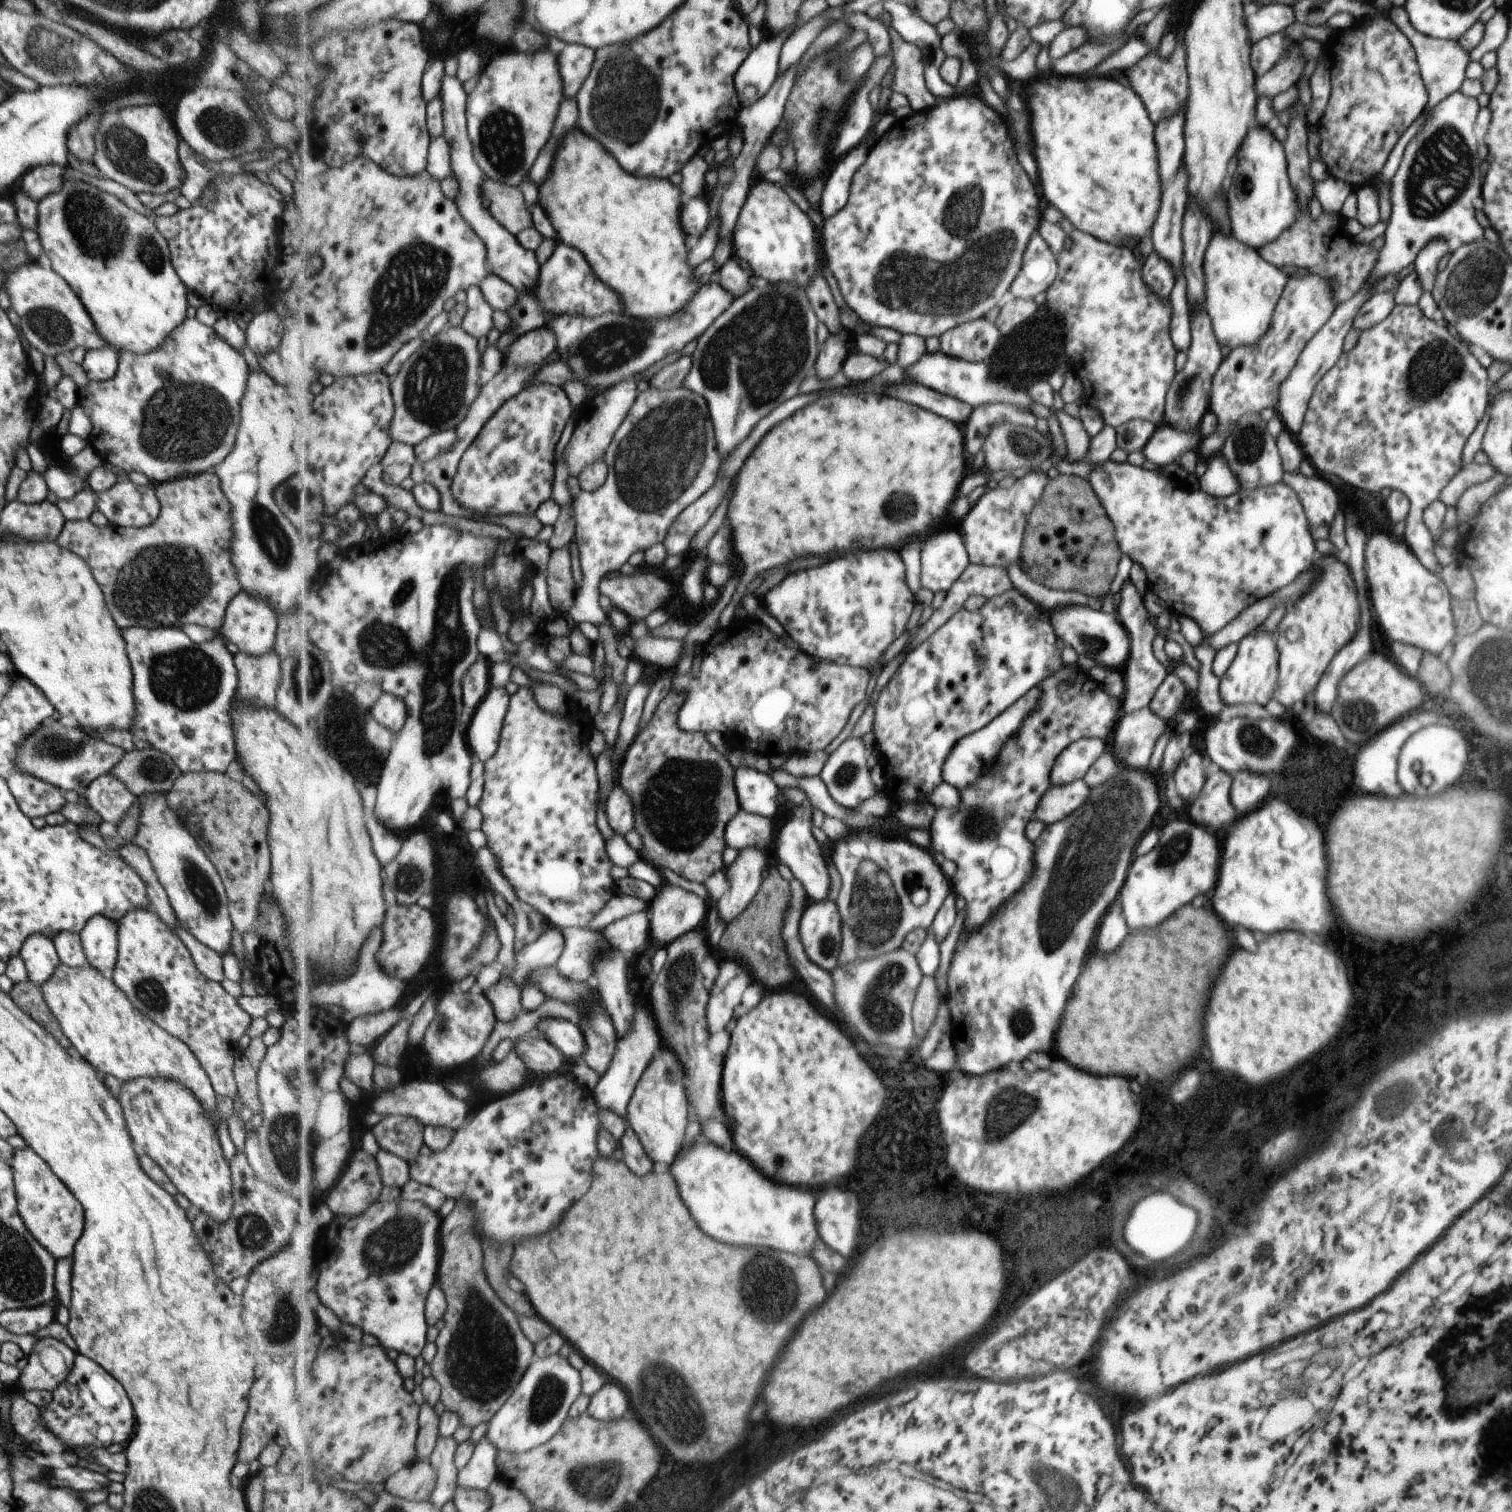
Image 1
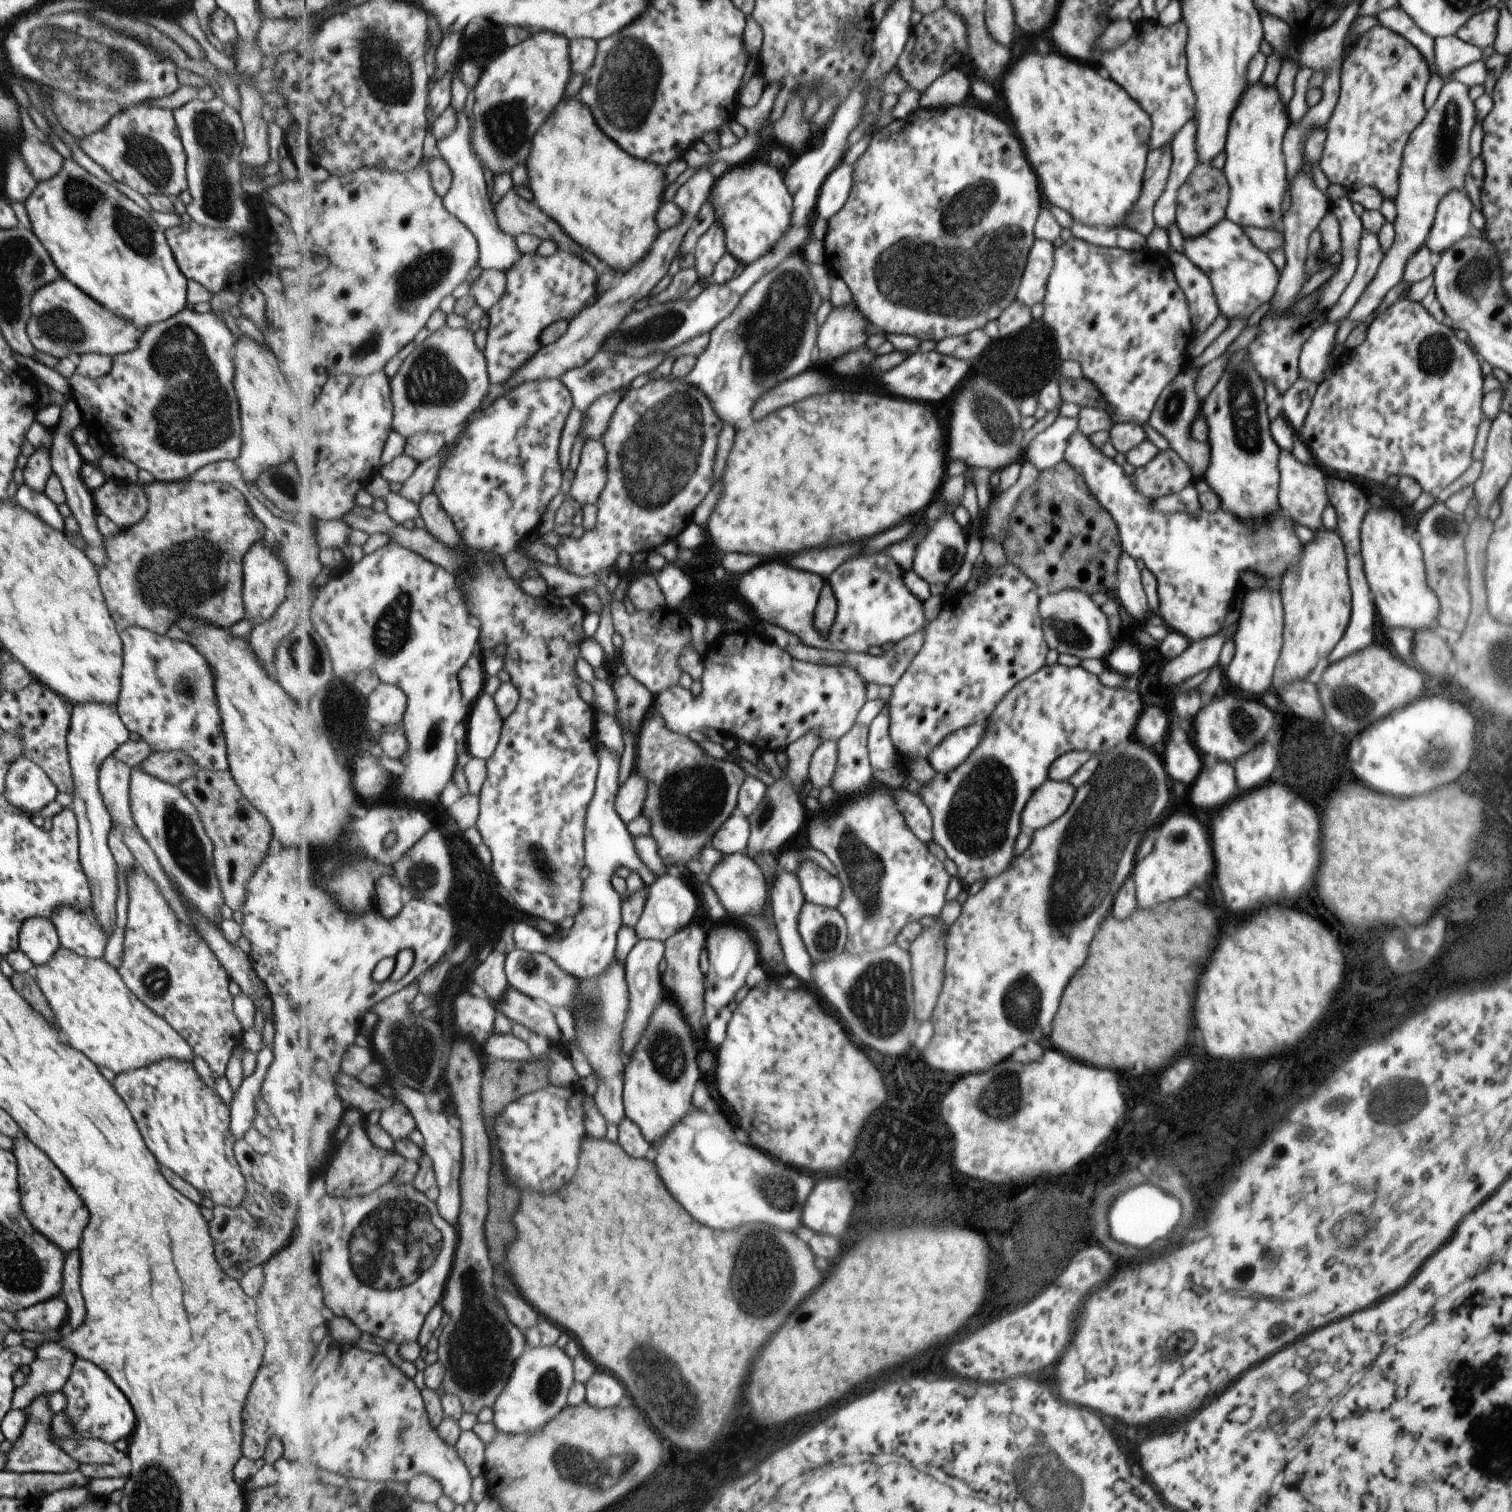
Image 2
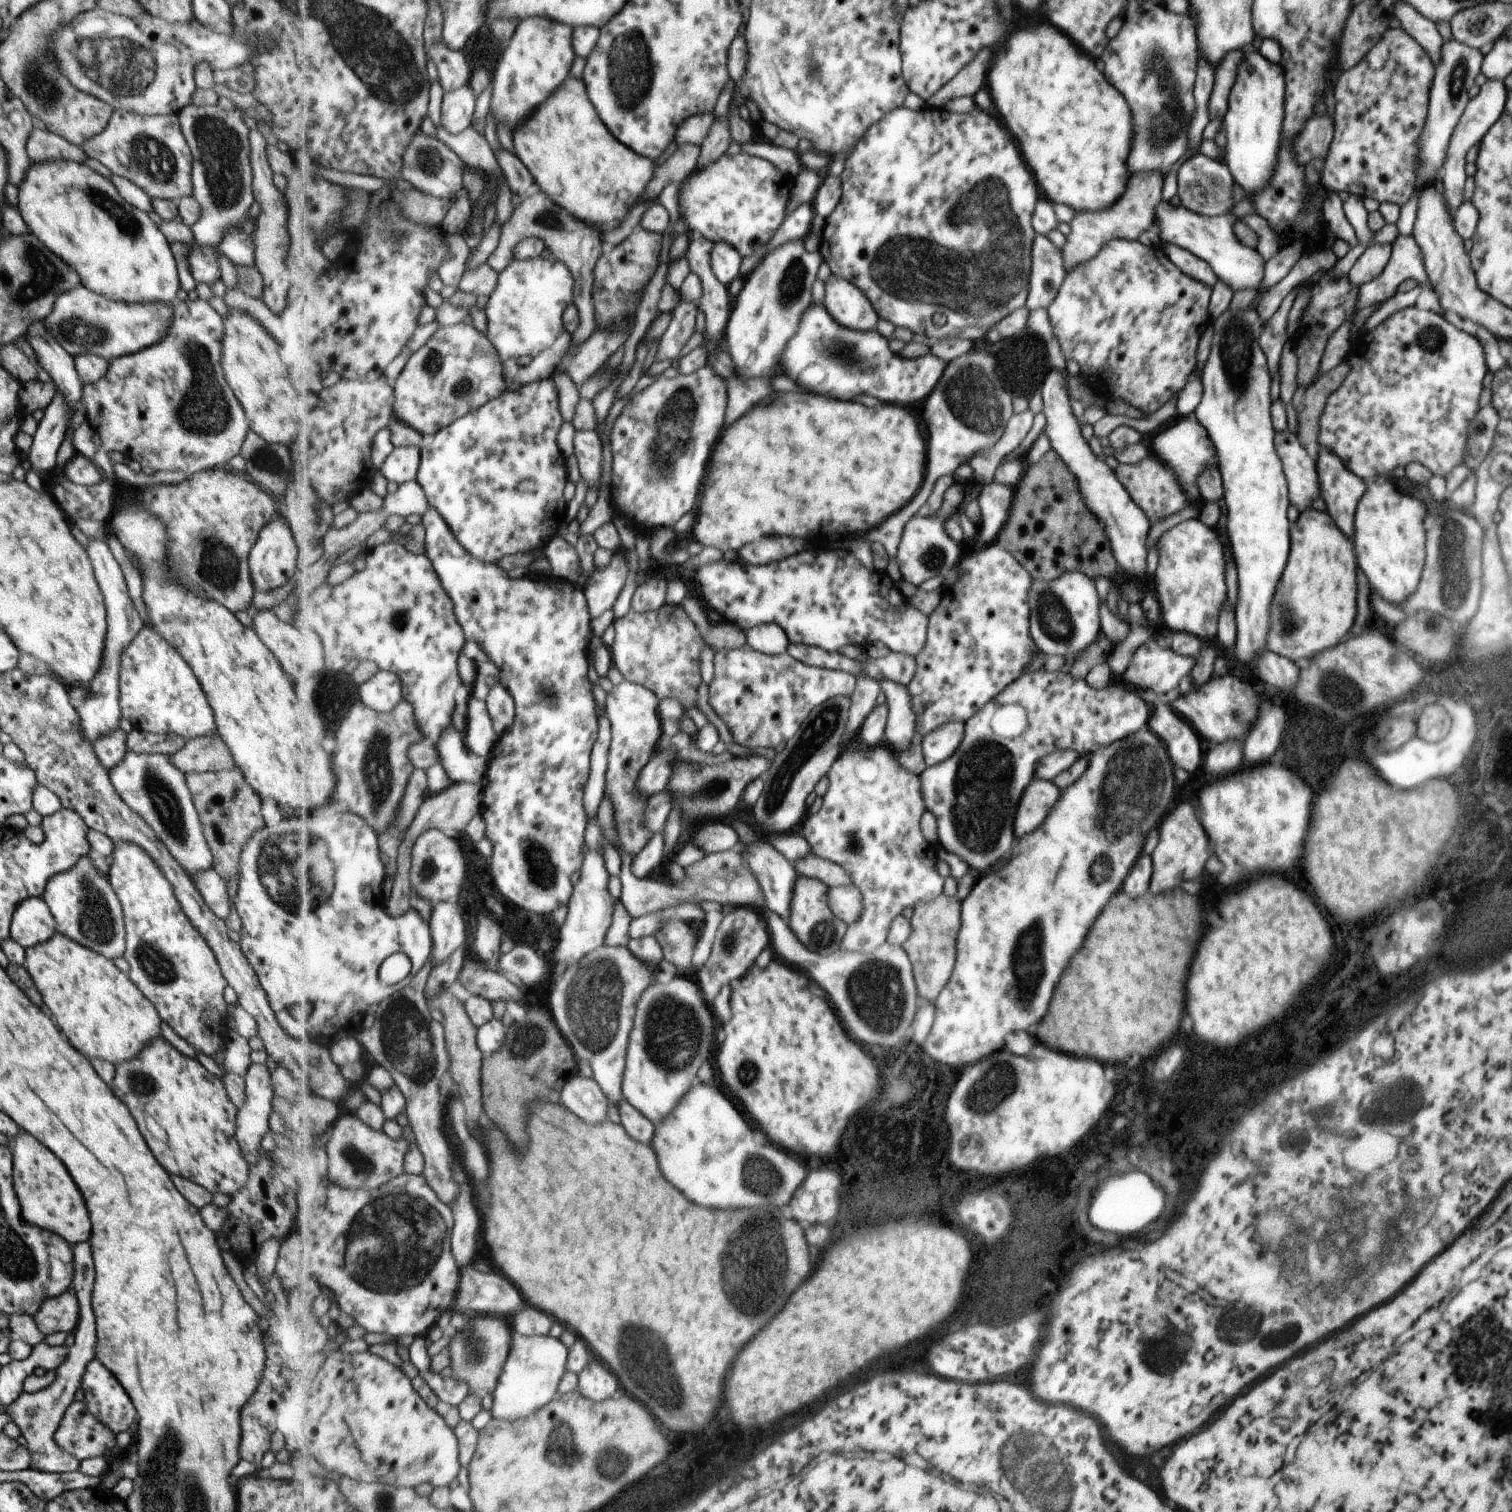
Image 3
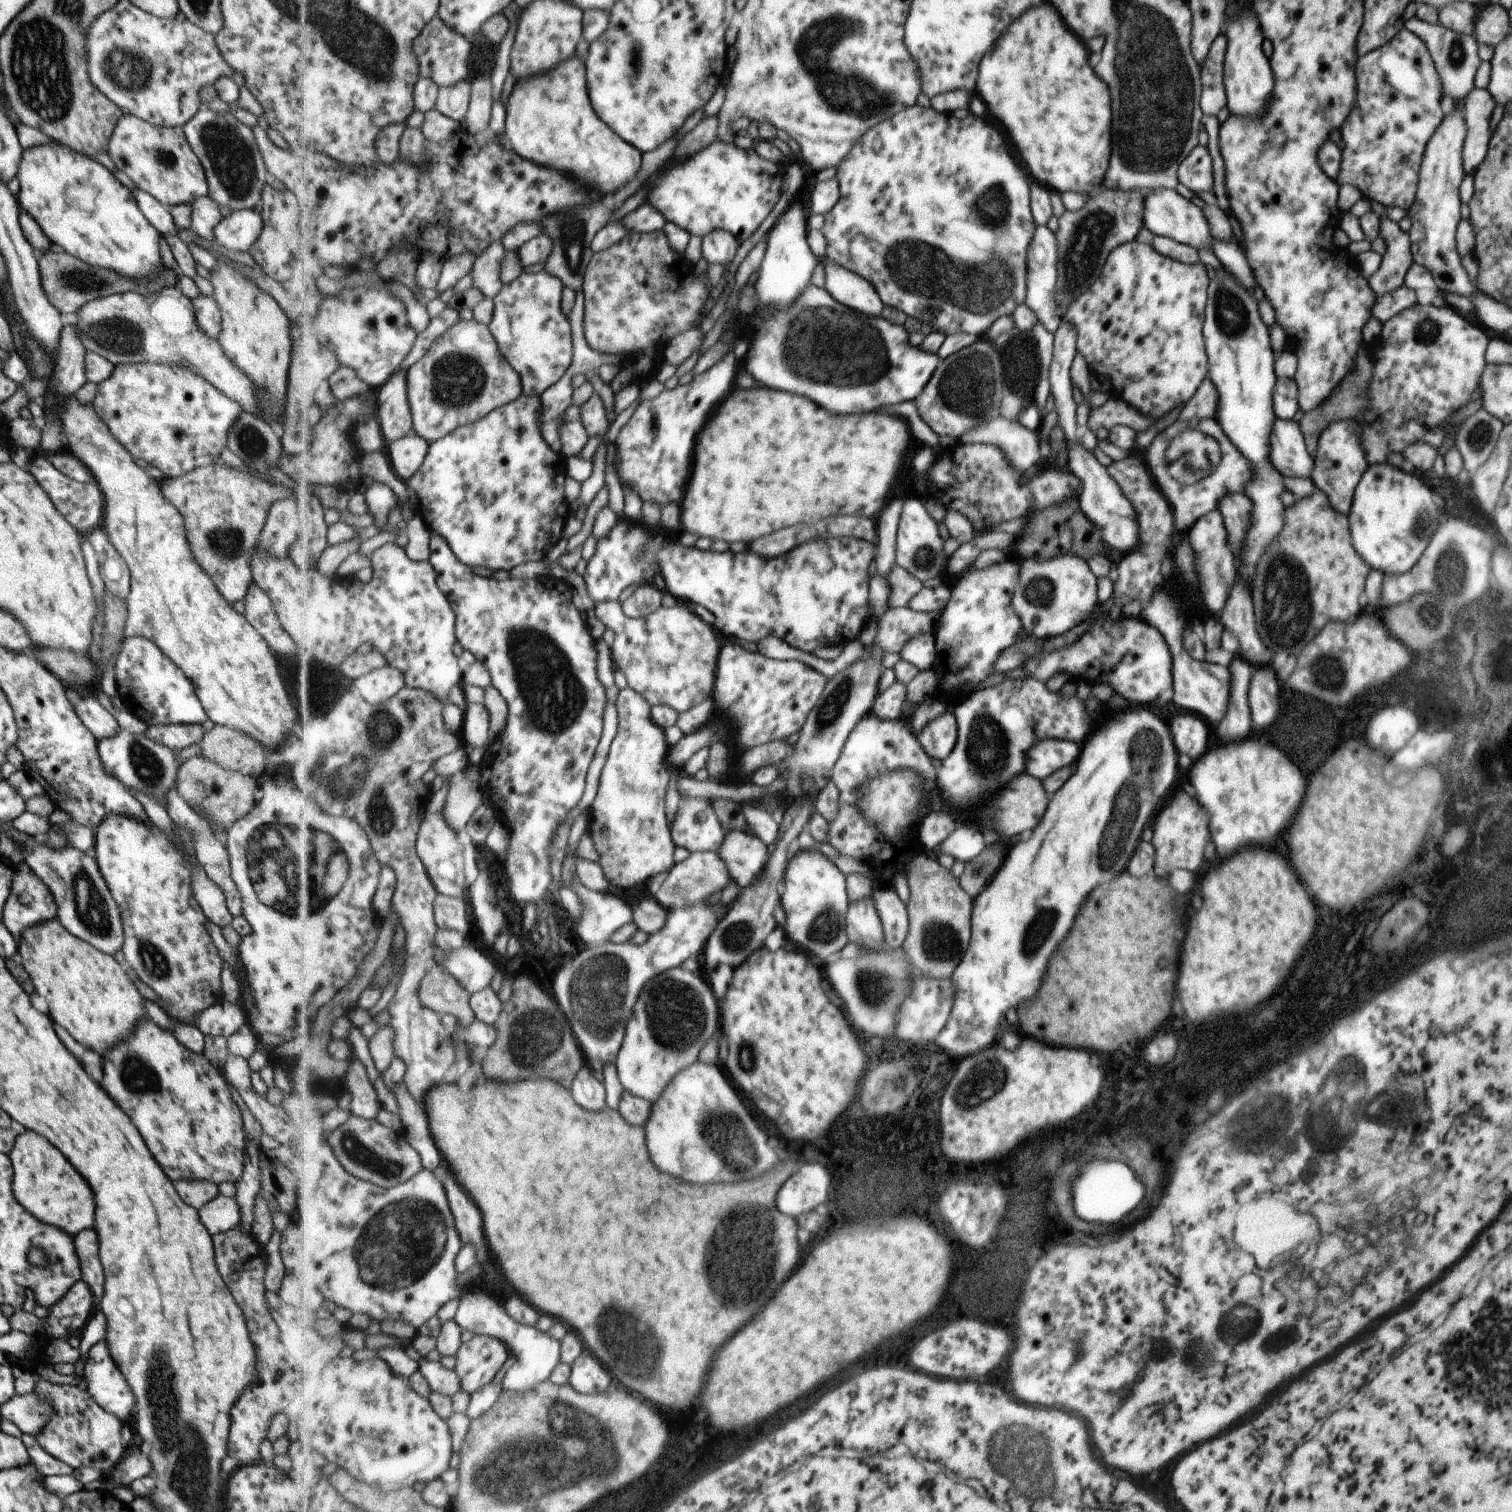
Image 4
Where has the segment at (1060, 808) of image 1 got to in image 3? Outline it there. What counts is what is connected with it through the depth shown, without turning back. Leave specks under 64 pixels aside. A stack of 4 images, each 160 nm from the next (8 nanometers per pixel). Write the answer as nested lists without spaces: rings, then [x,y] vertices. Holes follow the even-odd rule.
[[[1043,779],[1030,780],[1023,790],[1023,800],[1019,800],[1019,812],[1015,812],[1014,834],[1019,838],[1021,834],[1027,834],[1035,830],[1041,820],[1047,816],[1049,808],[1059,798],[1059,790],[1051,781]]]

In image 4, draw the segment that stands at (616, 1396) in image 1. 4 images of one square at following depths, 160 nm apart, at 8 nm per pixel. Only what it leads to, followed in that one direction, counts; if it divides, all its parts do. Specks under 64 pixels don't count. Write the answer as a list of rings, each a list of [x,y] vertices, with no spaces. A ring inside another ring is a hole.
[[[585,1350],[572,1364],[570,1383],[580,1393],[594,1395],[610,1390],[613,1378],[599,1358]]]

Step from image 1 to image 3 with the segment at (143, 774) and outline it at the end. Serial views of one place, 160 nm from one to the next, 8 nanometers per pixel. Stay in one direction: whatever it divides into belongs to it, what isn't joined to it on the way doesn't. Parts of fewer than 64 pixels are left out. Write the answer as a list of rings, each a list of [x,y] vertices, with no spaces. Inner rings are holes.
[[[218,733],[189,739],[169,756],[175,768],[183,774],[228,771],[235,768],[229,749]]]

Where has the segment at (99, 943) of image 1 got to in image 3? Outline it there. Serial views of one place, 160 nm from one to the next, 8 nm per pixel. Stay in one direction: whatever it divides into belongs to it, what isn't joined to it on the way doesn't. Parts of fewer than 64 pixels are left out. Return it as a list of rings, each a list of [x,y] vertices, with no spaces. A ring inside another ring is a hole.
[[[88,540],[88,545],[84,549],[89,557],[92,571],[97,581],[106,614],[105,638],[103,638],[103,650],[101,653],[101,662],[99,668],[96,668],[95,674],[87,684],[88,695],[81,706],[76,708],[80,731],[82,735],[92,744],[99,735],[108,733],[118,727],[120,708],[118,705],[118,674],[120,672],[120,657],[124,649],[128,647],[130,640],[138,633],[138,630],[144,626],[133,603],[127,594],[127,587],[119,565],[105,540]]]

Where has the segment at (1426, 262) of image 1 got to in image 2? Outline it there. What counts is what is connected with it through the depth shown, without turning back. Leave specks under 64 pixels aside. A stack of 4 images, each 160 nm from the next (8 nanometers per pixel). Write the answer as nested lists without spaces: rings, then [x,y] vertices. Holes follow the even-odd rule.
[[[1463,188],[1449,191],[1442,198],[1426,242],[1433,259],[1436,259],[1440,252],[1449,248],[1457,239],[1468,236],[1471,230],[1468,221],[1471,209],[1469,196]]]

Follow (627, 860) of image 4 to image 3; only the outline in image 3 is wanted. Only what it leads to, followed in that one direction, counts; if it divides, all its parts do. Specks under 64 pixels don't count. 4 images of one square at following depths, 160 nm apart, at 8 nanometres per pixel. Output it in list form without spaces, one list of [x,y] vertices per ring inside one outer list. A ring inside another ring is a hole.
[[[627,680],[613,686],[606,702],[612,722],[606,797],[614,809],[618,846],[631,854],[632,858],[651,842],[654,833],[646,823],[646,811],[650,806],[650,798],[642,795],[637,786],[643,770],[664,743],[662,720],[658,712],[660,703],[658,696],[651,689]]]

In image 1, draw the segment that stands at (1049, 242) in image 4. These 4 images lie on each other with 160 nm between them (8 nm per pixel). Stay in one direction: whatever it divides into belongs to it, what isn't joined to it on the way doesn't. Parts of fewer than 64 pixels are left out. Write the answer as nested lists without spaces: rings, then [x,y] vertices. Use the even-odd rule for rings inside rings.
[[[1037,234],[1031,236],[1024,251],[1019,275],[1009,288],[1008,297],[1032,299],[1044,293],[1057,272],[1056,257]]]

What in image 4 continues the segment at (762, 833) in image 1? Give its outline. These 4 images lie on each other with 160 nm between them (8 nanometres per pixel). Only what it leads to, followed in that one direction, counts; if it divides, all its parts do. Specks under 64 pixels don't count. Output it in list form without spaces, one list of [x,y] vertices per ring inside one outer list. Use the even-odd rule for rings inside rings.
[[[707,797],[681,798],[670,827],[675,844],[689,852],[718,852],[726,839],[726,831]]]

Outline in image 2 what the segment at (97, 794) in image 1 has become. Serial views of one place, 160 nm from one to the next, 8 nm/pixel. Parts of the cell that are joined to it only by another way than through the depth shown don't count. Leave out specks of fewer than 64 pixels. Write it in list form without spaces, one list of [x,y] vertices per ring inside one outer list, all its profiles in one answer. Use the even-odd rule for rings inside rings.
[[[113,755],[105,757],[101,761],[99,768],[97,769],[98,791],[101,795],[103,804],[105,805],[105,808],[109,813],[112,822],[112,828],[121,835],[121,840],[123,841],[123,844],[127,846],[128,851],[132,854],[132,857],[134,858],[135,866],[141,867],[154,880],[154,883],[159,887],[159,890],[162,892],[162,895],[166,898],[166,901],[168,902],[168,905],[171,907],[171,910],[173,910],[173,912],[175,913],[175,916],[180,921],[183,921],[187,926],[189,926],[189,928],[192,928],[192,931],[195,931],[198,934],[197,930],[192,926],[191,919],[189,918],[189,915],[186,913],[183,903],[179,900],[178,894],[171,888],[168,882],[168,878],[166,877],[166,874],[163,872],[161,865],[158,863],[156,856],[153,854],[153,851],[148,847],[148,844],[142,839],[142,836],[139,834],[138,828],[135,826],[135,823],[133,822],[128,807],[129,775],[130,768],[127,765],[121,763],[120,760],[117,760]]]

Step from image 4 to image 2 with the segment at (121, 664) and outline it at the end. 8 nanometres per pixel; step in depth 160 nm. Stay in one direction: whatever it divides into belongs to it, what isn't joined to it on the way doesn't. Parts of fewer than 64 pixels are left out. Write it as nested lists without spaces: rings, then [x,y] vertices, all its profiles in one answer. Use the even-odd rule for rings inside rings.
[[[130,626],[124,628],[118,635],[122,644],[122,667],[120,670],[120,689],[114,705],[116,706],[117,714],[119,715],[123,726],[125,726],[129,732],[138,734],[153,751],[174,751],[181,749],[198,764],[198,768],[209,769],[212,771],[227,769],[226,746],[220,727],[220,716],[213,688],[214,682],[212,681],[212,676],[210,675],[210,671],[208,670],[204,658],[185,641],[171,640],[165,635],[160,635],[159,633],[154,633],[141,627]]]

